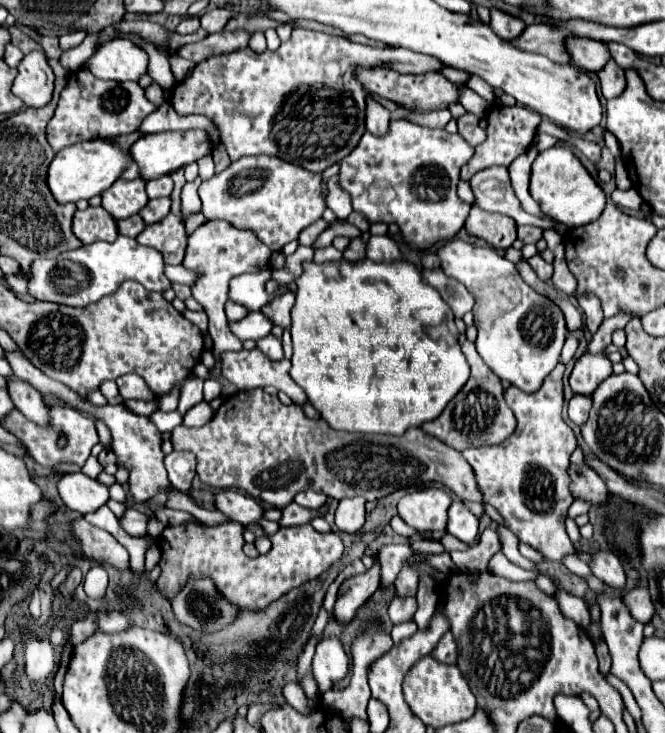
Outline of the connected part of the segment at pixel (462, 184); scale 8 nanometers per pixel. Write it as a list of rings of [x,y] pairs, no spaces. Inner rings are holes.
[[[460,180],[457,186],[457,194],[463,202],[471,204],[474,202],[474,194],[469,181]]]

